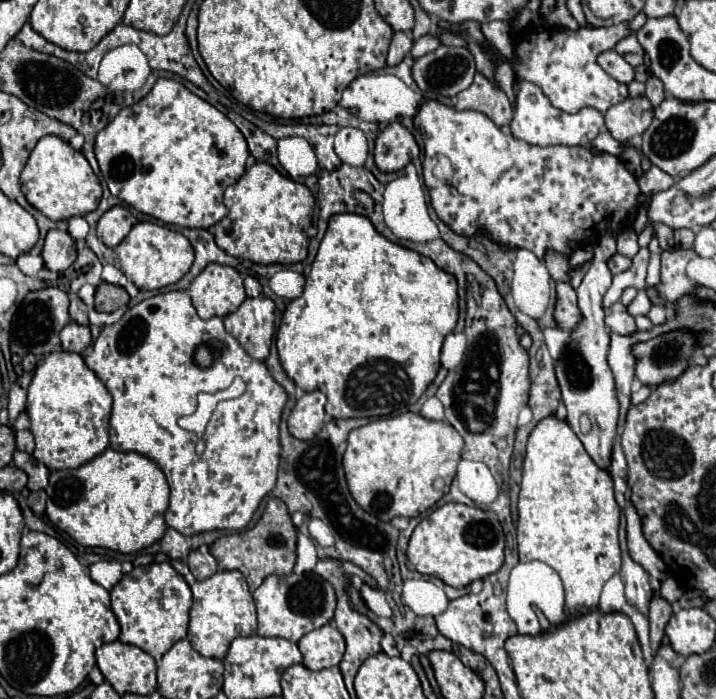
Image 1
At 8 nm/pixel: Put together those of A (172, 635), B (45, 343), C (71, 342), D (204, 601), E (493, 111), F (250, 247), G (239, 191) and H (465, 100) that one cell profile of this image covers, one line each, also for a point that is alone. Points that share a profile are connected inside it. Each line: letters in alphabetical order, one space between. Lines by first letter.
A
B
C
D
E H
F G

